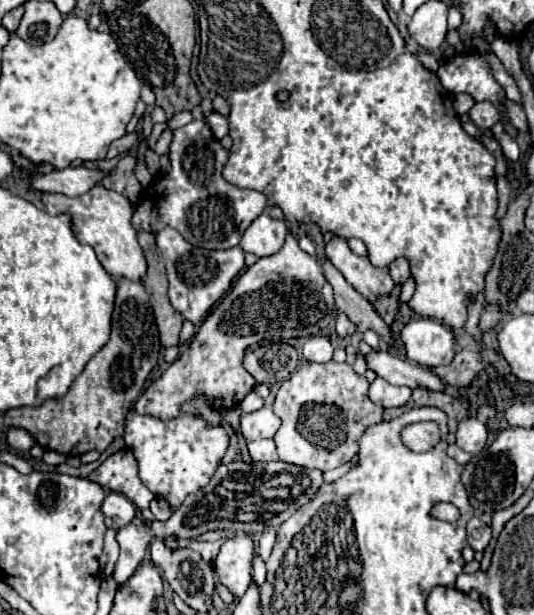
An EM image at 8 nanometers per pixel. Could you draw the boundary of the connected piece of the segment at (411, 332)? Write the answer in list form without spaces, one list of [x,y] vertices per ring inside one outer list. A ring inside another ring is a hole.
[[[435,319],[409,321],[399,335],[405,357],[423,367],[447,365],[453,359],[453,331]]]

